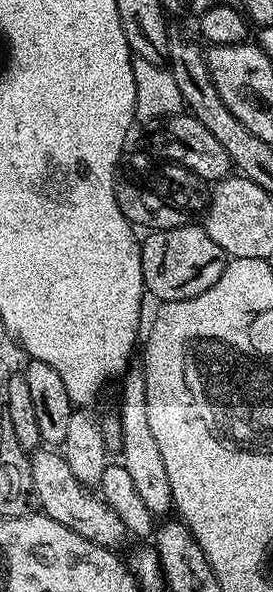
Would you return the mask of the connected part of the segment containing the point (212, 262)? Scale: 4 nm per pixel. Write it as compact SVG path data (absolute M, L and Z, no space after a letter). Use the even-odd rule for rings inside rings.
M193 226L149 231L141 243L141 282L146 292L161 303L199 297L223 277L227 262L224 249L211 241L204 226Z

